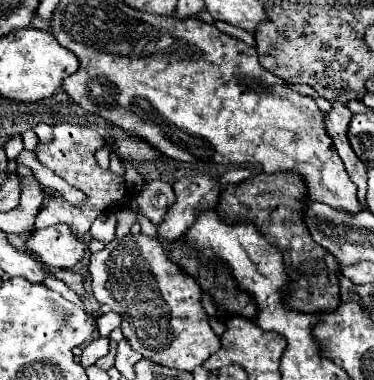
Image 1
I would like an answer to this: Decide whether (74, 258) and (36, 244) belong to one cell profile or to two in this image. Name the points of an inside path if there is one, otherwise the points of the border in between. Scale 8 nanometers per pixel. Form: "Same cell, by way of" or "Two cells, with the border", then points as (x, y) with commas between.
Same cell, by way of (55, 250)

